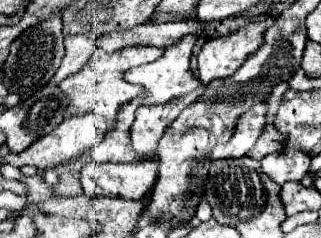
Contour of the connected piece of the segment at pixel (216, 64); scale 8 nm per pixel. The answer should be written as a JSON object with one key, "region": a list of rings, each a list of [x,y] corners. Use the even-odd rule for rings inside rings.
{"region":[[[250,27],[206,41],[198,55],[200,81],[206,85],[214,79],[230,77],[260,47],[260,43],[260,35],[252,33]]]}

